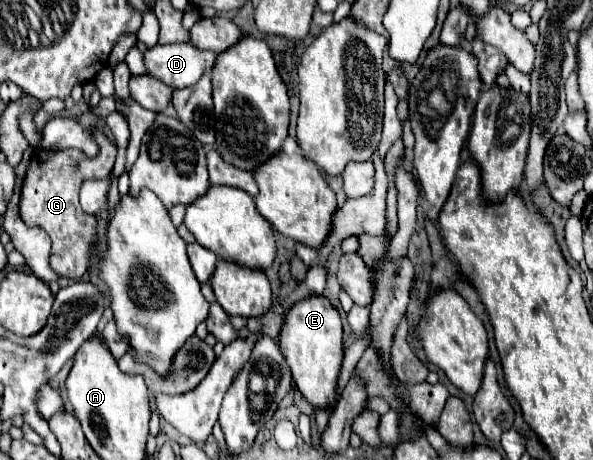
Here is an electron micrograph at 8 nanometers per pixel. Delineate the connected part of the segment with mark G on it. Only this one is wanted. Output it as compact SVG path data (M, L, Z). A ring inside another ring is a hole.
M96 130L94 136L100 146L100 154L96 154L94 158L74 148L58 150L54 154L34 150L20 200L20 212L22 218L26 218L26 224L42 226L52 240L52 256L50 256L52 268L56 270L58 276L70 280L78 280L86 274L92 262L90 246L96 234L94 216L90 216L88 220L88 214L80 206L80 186L86 178L94 178L94 180L108 178L116 160L116 146L110 142L110 138L102 130Z

